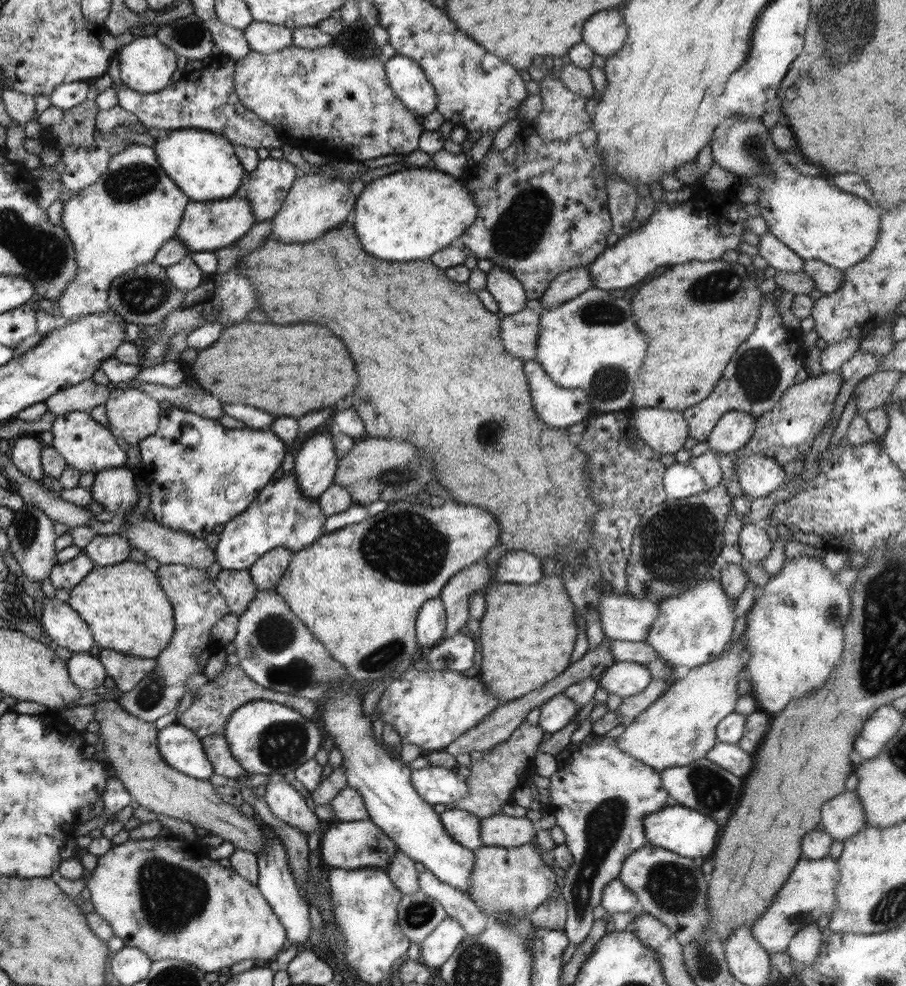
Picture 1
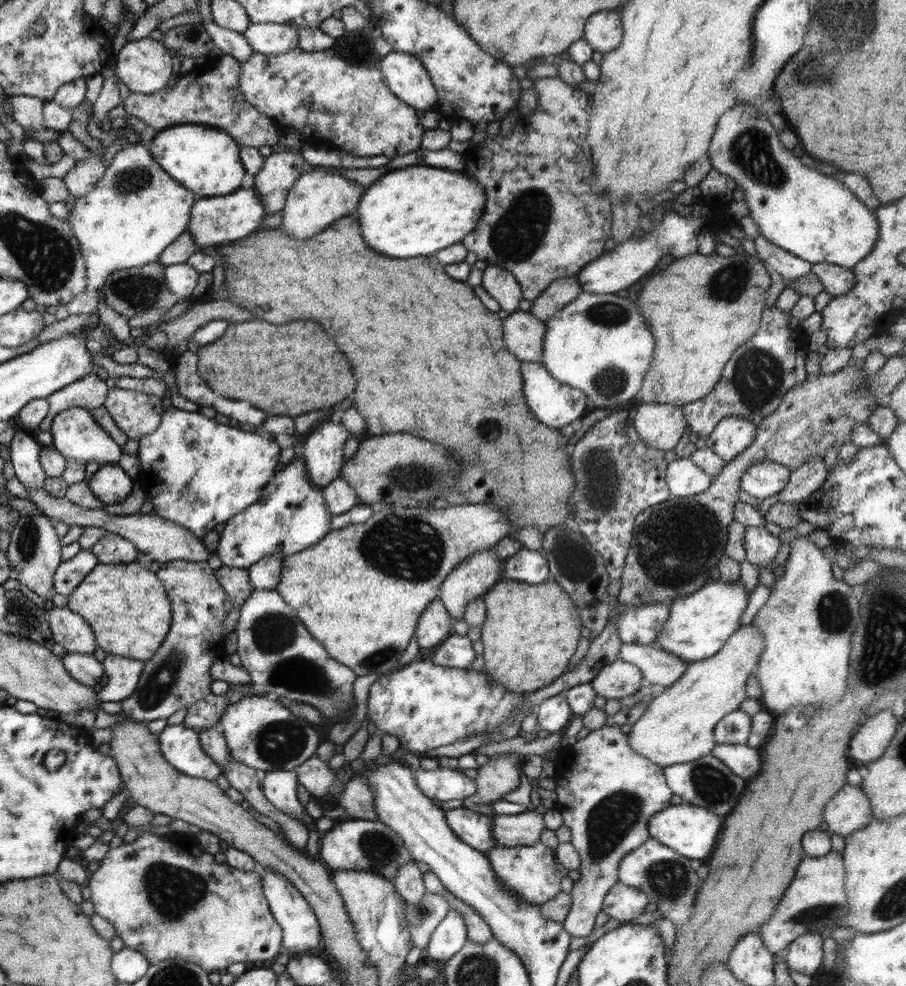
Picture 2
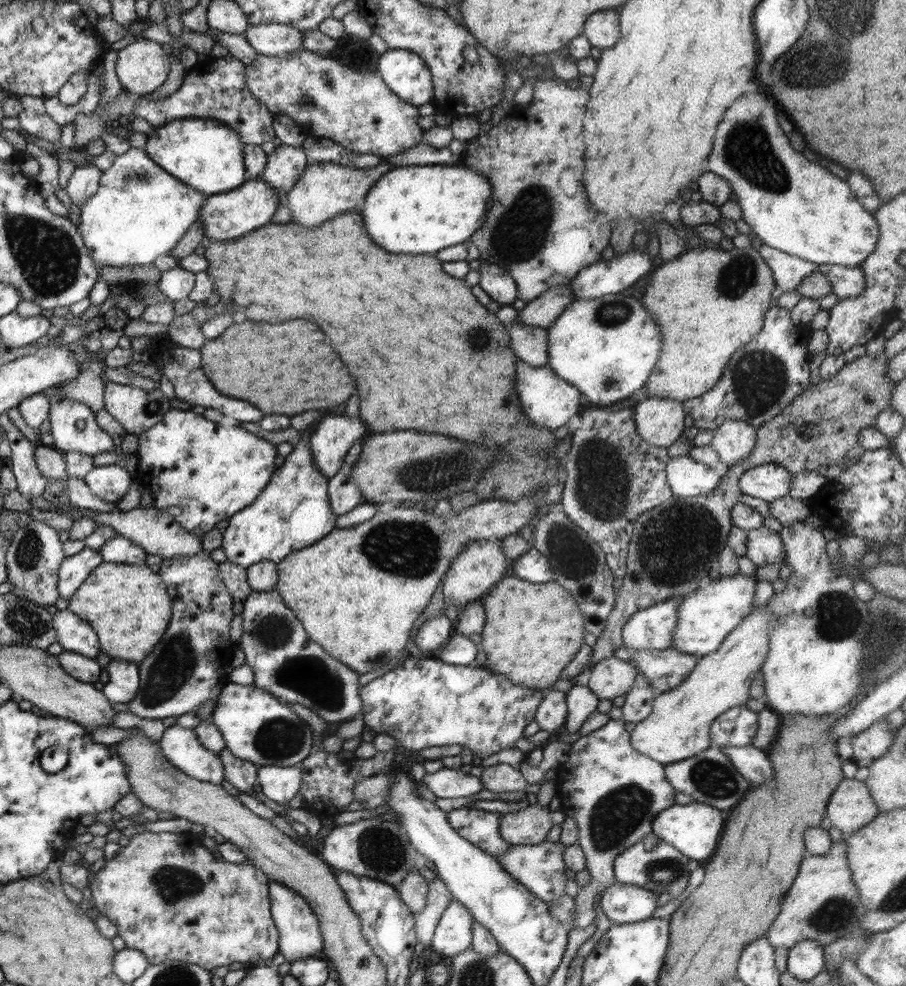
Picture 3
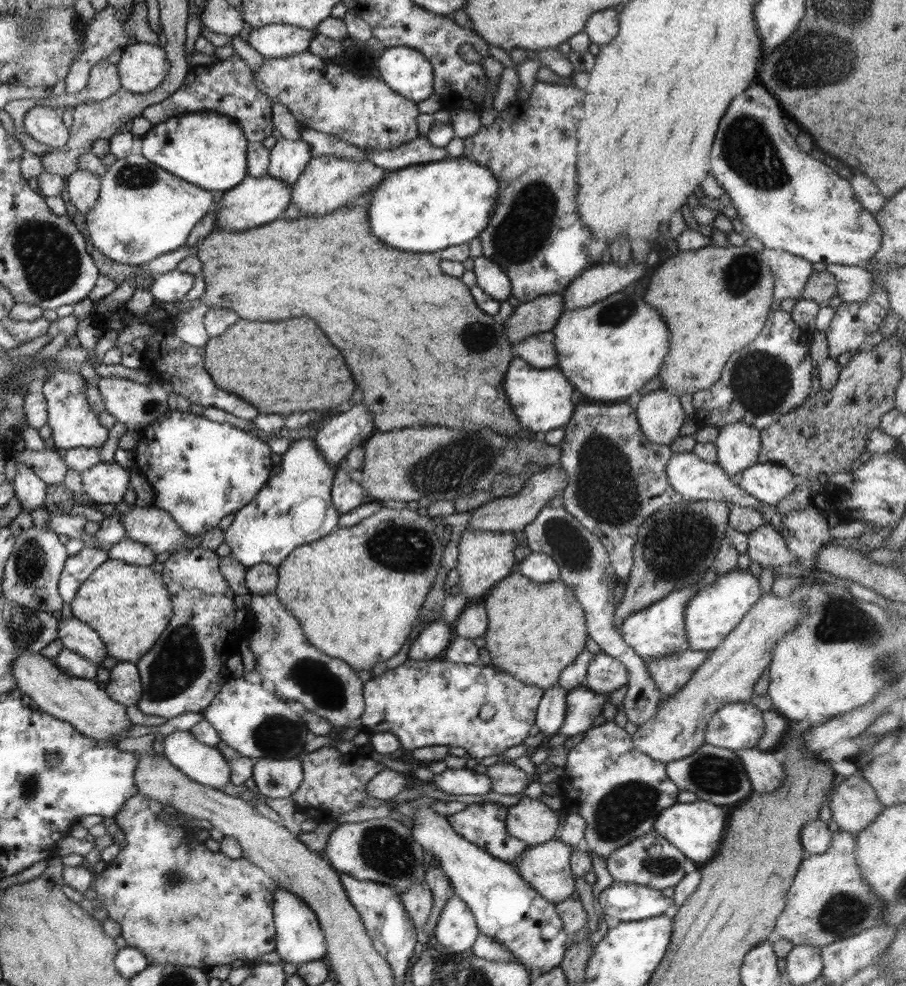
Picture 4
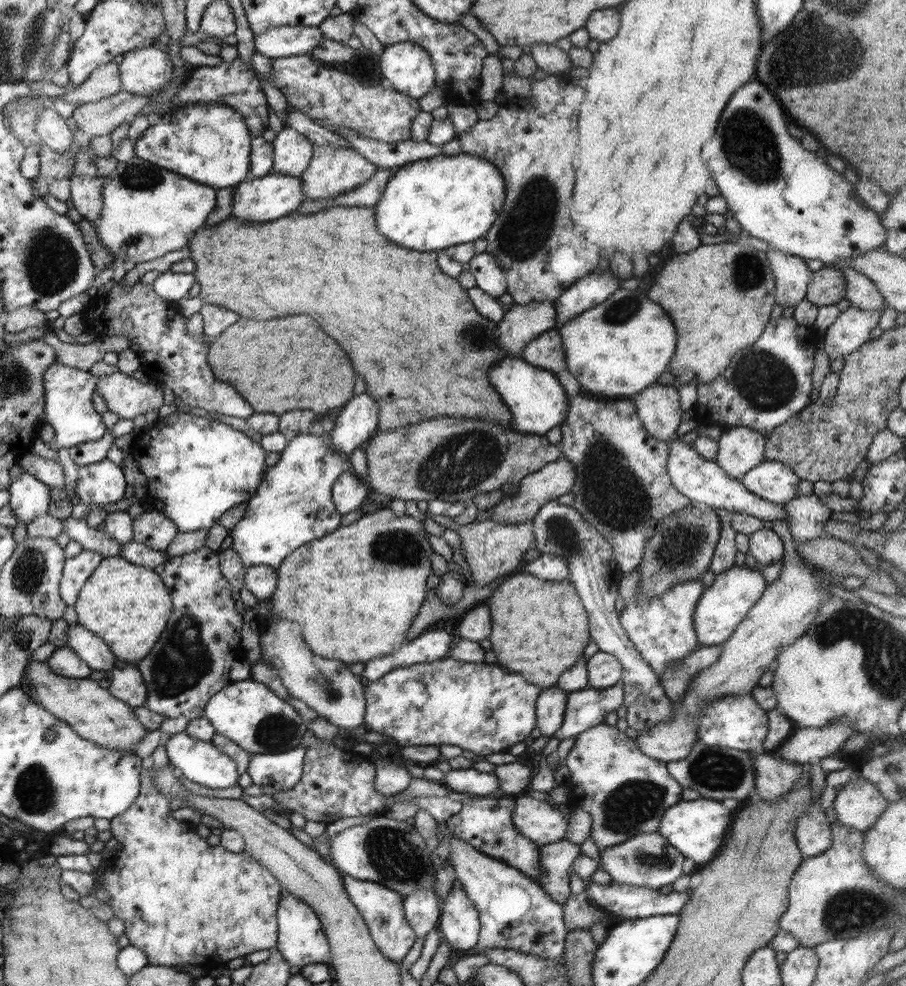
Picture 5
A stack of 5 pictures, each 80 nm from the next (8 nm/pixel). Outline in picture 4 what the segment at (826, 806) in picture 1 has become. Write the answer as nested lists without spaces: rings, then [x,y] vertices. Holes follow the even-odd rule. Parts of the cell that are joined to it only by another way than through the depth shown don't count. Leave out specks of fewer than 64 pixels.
[[[857,774],[834,787],[830,798],[831,818],[840,829],[856,834],[885,809],[871,784]]]

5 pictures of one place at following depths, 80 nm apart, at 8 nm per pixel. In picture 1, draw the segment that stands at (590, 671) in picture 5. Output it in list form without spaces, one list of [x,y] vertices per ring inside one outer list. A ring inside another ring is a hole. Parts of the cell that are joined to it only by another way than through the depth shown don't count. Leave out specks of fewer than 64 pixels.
[[[616,661],[604,672],[599,686],[606,688],[608,694],[618,694],[621,697],[631,697],[652,682],[650,671],[637,662]]]

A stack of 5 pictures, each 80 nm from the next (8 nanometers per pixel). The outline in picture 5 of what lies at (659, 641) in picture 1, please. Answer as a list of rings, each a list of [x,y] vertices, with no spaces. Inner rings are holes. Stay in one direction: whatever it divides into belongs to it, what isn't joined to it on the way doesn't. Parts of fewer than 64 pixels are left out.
[[[735,564],[727,571],[717,574],[714,582],[703,590],[695,608],[694,630],[701,646],[721,645],[726,642],[746,618],[750,608],[760,600],[766,587],[765,576],[758,565],[751,568]]]

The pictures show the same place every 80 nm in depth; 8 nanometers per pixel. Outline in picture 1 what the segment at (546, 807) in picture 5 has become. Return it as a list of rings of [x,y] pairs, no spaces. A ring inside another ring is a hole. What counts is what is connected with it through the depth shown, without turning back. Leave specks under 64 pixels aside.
[[[504,813],[486,816],[481,820],[483,845],[514,848],[530,844],[539,827],[528,817],[508,816]]]

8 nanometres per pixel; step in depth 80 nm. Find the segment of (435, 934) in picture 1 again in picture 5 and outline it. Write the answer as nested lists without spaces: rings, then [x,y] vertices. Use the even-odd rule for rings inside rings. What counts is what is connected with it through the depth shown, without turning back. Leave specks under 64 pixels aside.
[[[455,880],[454,888],[441,904],[438,930],[450,947],[456,952],[475,951],[480,931],[478,910],[464,894],[460,880]]]

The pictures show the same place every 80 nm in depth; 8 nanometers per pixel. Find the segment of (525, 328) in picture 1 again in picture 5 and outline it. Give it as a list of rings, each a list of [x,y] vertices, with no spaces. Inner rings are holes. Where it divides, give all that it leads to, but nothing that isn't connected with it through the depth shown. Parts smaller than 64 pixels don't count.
[[[552,328],[537,336],[523,348],[520,358],[535,367],[546,369],[553,373],[567,370],[562,339],[557,328]]]

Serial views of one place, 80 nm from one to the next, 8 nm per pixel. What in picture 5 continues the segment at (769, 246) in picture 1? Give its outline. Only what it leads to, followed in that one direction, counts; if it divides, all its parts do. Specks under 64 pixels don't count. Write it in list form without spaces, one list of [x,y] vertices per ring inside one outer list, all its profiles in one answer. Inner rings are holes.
[[[782,251],[765,252],[775,276],[775,299],[784,307],[796,307],[806,298],[807,288],[813,271],[803,258]]]

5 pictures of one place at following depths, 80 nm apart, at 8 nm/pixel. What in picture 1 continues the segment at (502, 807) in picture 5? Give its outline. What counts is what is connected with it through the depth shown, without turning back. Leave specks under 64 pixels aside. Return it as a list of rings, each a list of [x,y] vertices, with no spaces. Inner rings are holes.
[[[446,809],[439,814],[449,835],[470,850],[483,845],[479,816],[460,809]]]

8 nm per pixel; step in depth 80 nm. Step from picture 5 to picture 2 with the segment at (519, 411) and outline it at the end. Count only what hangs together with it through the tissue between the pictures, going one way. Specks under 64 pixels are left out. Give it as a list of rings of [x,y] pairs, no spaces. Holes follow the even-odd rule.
[[[523,361],[520,365],[523,378],[523,393],[534,417],[549,428],[560,429],[576,419],[583,419],[589,412],[587,396],[577,388],[558,382],[540,363]]]

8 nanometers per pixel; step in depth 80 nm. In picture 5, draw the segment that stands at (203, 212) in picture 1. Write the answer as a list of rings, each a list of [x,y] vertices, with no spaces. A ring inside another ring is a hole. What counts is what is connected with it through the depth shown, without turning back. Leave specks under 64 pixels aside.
[[[272,172],[252,180],[247,178],[234,189],[230,217],[250,222],[270,222],[288,216],[305,202],[302,187],[301,176]]]

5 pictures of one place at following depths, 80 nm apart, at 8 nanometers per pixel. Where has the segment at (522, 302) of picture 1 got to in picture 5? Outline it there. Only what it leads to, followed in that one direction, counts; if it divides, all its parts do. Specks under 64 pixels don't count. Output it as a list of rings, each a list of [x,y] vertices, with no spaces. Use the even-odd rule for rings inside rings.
[[[484,251],[474,255],[469,264],[469,271],[474,275],[478,288],[494,298],[507,293],[506,272],[491,254]]]

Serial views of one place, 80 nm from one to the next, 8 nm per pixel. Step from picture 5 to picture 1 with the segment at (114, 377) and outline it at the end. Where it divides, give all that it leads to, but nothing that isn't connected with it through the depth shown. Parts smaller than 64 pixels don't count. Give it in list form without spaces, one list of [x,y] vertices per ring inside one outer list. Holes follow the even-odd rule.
[[[111,386],[104,408],[110,432],[122,438],[127,447],[158,431],[165,406],[141,389]]]

